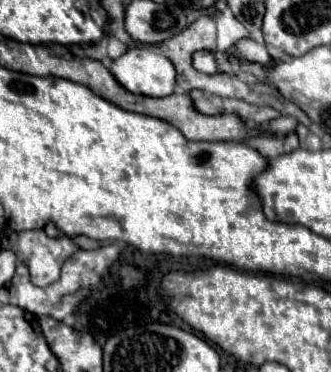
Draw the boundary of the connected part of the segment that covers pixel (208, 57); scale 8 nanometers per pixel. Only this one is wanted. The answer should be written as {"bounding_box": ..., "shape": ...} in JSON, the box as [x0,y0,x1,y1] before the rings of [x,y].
{"bounding_box":[193,49,219,75],"shape":[[[201,49],[201,51],[195,51],[193,53],[193,67],[201,73],[207,73],[207,75],[215,75],[219,73],[219,59],[217,59],[217,53],[211,51],[211,49]]]}

